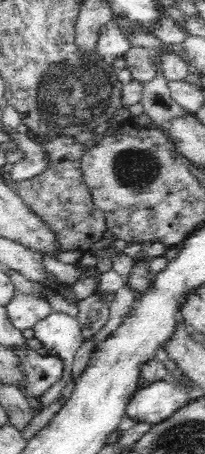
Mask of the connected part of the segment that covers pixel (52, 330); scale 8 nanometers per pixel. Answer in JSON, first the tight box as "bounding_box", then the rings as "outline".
{"bounding_box":[32,311,86,408],"outline":[[[55,311],[37,322],[32,328],[35,339],[45,349],[49,349],[51,355],[61,358],[65,367],[63,379],[59,383],[55,383],[49,391],[45,391],[40,397],[40,402],[45,408],[62,395],[62,389],[72,377],[75,354],[86,338],[81,335],[76,317]]]}

